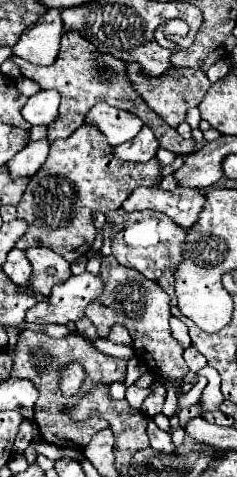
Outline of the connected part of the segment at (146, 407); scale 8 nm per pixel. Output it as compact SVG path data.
M156 378L156 382L154 382L152 388L154 388L154 394L150 394L150 396L142 402L142 406L140 406L140 412L146 414L146 416L150 416L150 418L162 412L162 404L164 404L164 396L166 396L166 388L162 386L160 378Z

